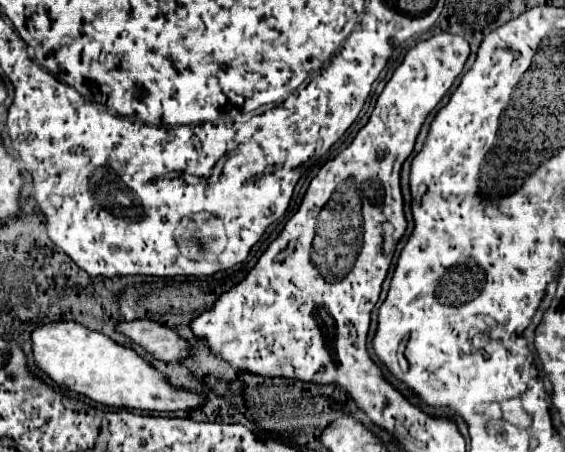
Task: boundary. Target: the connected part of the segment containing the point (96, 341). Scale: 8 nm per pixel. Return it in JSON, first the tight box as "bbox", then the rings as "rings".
{"bbox":[30,321,204,411],"rings":[[[56,321],[36,327],[30,333],[32,355],[36,367],[56,385],[82,393],[106,407],[132,407],[146,411],[178,411],[194,409],[204,403],[188,391],[174,389],[160,371],[148,365],[134,349],[114,343],[110,337],[90,331],[74,321]]]}

